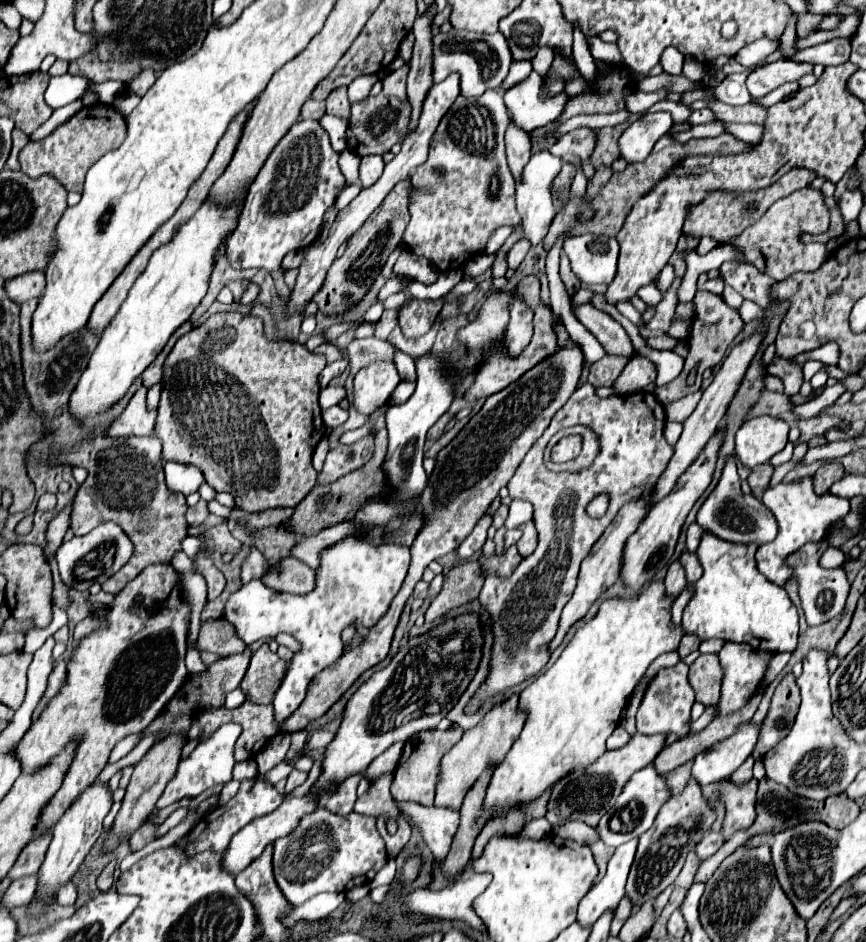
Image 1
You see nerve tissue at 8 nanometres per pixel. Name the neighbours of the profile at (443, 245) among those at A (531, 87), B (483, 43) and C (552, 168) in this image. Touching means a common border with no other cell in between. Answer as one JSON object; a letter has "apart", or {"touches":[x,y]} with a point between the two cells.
{"A":{"touches":[506,107]},"B":{"touches":[480,95]},"C":{"touches":[515,204]}}

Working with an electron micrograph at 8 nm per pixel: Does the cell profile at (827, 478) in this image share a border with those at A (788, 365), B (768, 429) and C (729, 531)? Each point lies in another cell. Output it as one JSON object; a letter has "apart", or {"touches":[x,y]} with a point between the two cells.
{"A":"apart","B":"apart","C":"apart"}

